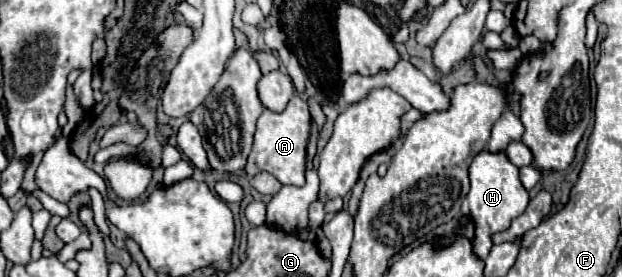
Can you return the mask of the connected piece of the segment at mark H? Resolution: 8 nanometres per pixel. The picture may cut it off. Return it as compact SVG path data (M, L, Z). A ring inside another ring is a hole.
M481 151L469 167L469 179L471 179L471 191L467 195L467 201L475 223L475 235L471 245L473 253L479 259L485 259L493 245L491 237L499 231L509 229L511 221L525 211L525 207L529 205L529 193L519 181L519 169L505 157L505 153L493 155L489 151Z

